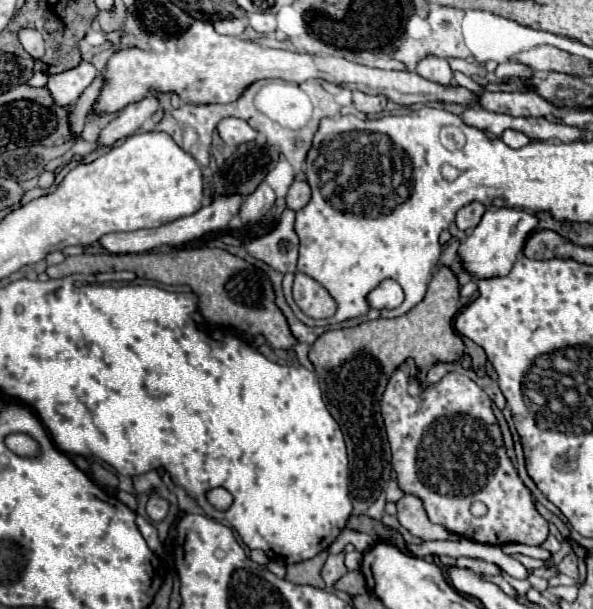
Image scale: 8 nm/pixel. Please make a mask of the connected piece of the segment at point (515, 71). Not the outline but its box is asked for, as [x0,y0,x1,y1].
[494,62,532,80]

